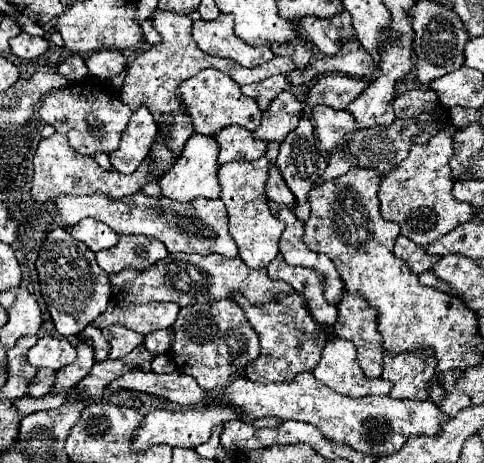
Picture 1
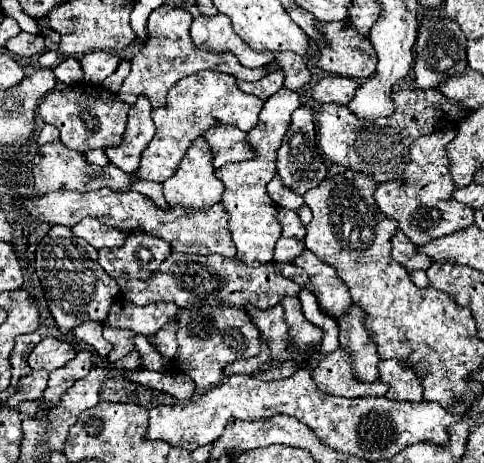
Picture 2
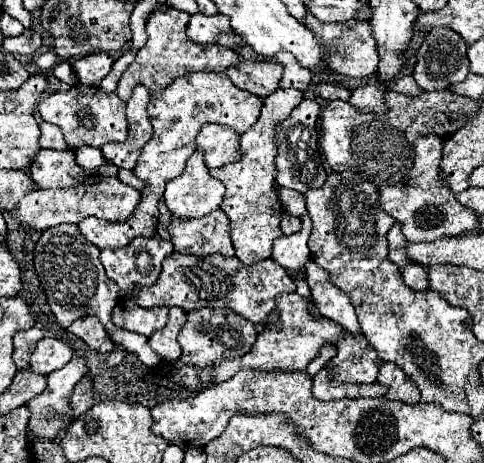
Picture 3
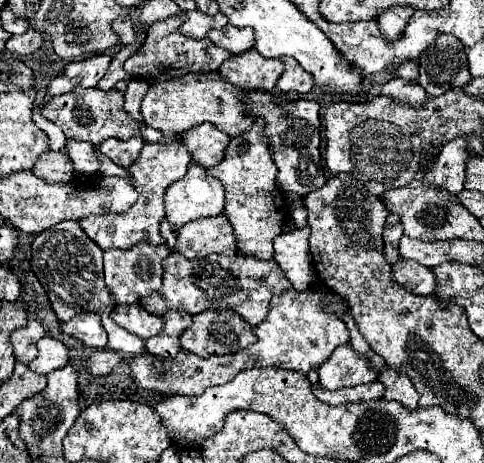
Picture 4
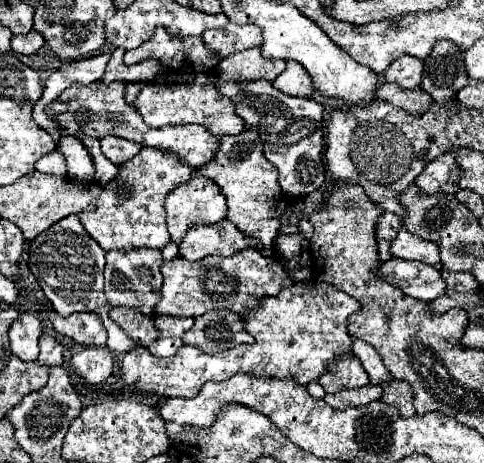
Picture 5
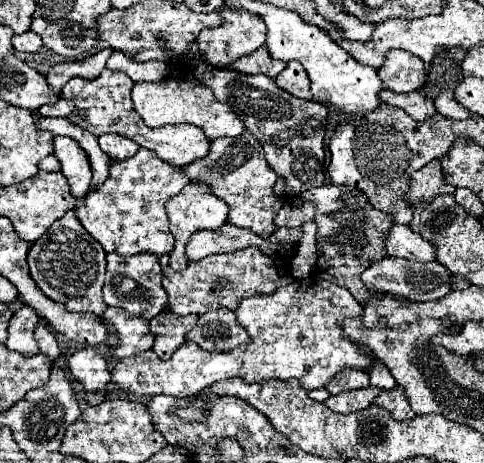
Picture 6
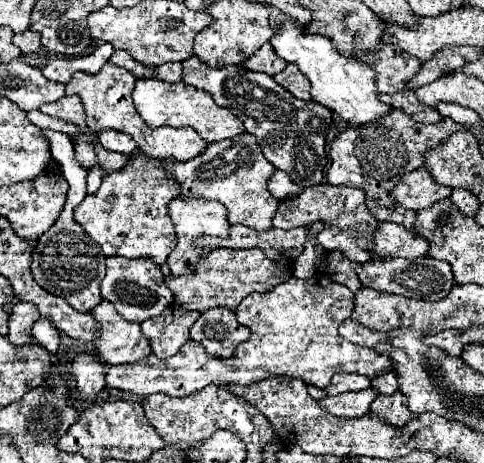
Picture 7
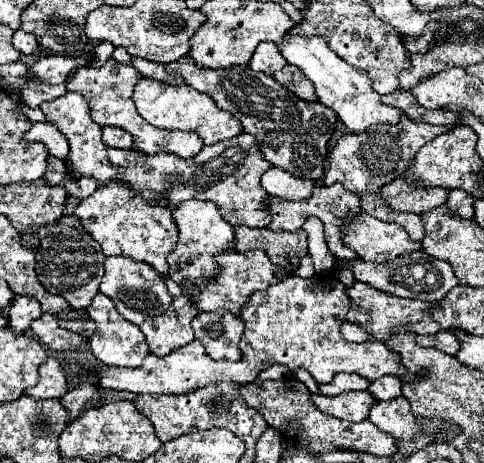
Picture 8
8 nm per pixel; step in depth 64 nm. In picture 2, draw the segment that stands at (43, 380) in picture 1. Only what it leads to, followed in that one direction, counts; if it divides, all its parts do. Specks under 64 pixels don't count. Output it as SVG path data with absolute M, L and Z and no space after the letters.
M44 370L32 372L30 376L24 376L24 380L20 380L20 392L16 392L4 404L20 404L24 400L40 400L46 384L48 384L48 372L44 372Z

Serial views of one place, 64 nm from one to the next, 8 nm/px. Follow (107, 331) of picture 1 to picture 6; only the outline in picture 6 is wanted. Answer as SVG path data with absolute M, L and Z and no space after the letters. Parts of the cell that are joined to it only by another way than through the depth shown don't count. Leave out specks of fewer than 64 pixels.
M100 348L74 352L68 360L68 366L86 390L98 390L110 382L110 362L108 356L100 352Z

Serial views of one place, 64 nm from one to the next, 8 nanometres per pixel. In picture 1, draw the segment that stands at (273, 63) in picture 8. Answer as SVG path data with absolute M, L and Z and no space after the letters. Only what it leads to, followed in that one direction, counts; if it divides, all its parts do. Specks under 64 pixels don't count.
M272 76L268 80L264 80L264 82L256 82L256 84L250 84L250 86L242 86L242 94L248 96L248 98L254 98L258 102L260 110L264 112L264 110L268 110L268 106L272 104L272 100L280 92L284 92L288 88L290 88L290 84L284 80L284 76Z

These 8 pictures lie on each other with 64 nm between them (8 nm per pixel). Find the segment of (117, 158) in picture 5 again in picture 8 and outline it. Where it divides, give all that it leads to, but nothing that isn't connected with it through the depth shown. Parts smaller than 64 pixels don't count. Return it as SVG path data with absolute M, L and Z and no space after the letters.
M102 128L102 142L110 148L122 148L130 150L132 148L132 136L120 128Z

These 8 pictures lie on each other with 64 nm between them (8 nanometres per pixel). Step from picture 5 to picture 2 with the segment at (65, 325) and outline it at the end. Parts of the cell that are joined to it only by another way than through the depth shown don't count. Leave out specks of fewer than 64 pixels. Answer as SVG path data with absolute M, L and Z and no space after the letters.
M84 322L84 324L80 324L80 328L76 328L74 330L74 336L78 336L80 340L84 340L86 344L90 344L96 352L98 352L98 356L102 356L102 358L106 358L108 356L108 352L110 352L110 342L106 342L104 338L102 338L102 324L100 322Z

